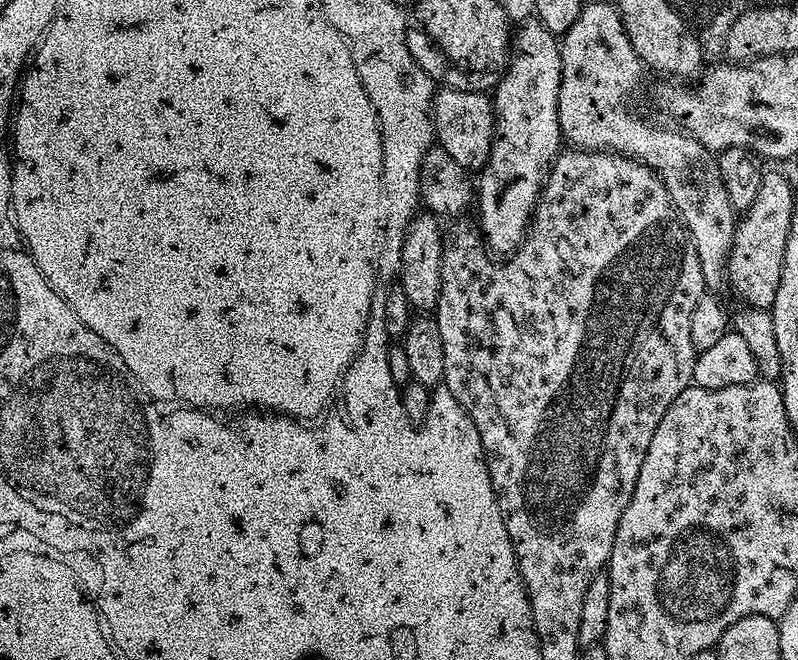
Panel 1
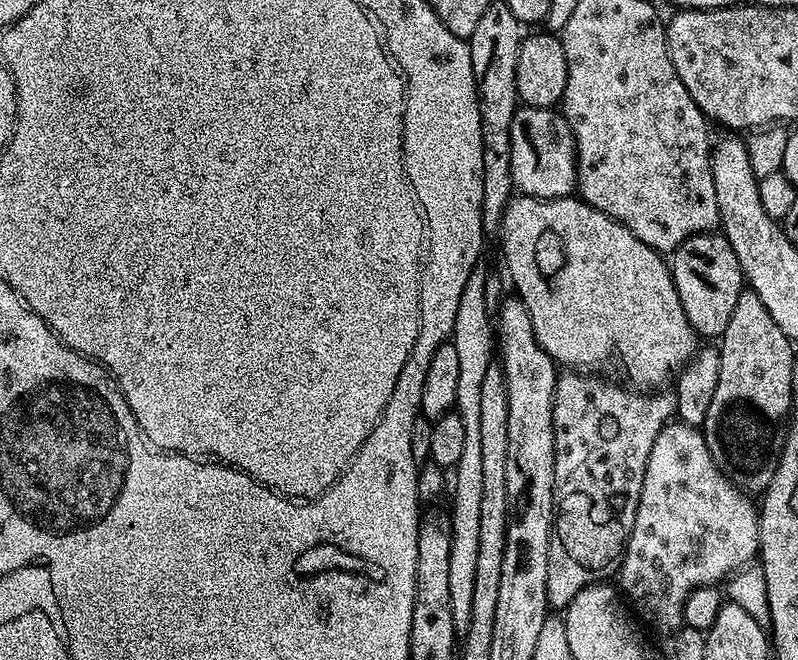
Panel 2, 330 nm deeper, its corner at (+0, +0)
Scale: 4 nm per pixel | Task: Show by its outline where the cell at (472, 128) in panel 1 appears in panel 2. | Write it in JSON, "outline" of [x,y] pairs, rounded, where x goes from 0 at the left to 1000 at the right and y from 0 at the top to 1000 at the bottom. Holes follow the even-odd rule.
{"outline":[[[648,162],[644,179],[637,192],[639,197],[639,264],[642,283],[648,292],[668,297],[675,303],[702,303],[717,297],[722,282],[722,212],[717,206],[717,192],[701,168],[690,164]]]}

